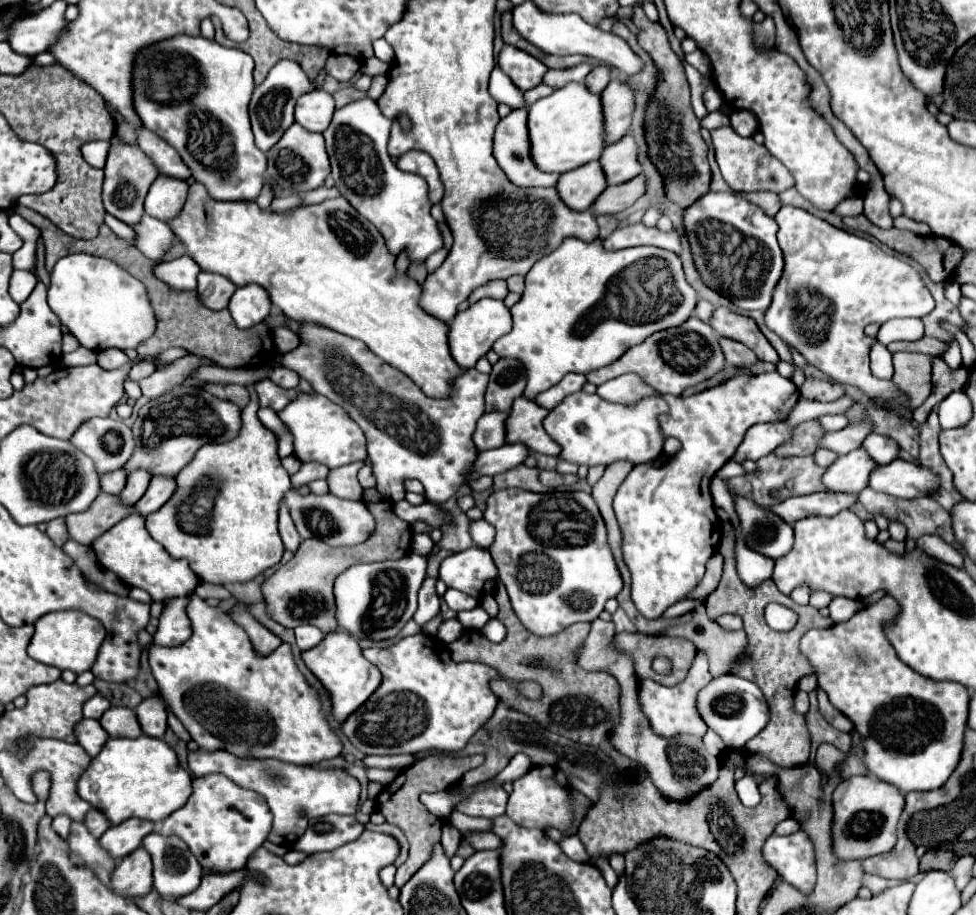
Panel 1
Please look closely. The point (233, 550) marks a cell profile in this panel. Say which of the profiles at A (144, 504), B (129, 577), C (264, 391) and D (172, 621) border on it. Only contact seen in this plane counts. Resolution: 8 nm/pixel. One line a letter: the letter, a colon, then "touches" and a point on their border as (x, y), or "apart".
A: touches (167, 500)
B: touches (168, 552)
C: touches (256, 396)
D: apart

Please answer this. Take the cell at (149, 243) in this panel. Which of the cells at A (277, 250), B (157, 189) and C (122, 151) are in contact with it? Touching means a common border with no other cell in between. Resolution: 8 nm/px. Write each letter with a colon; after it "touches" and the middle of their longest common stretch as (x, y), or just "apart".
A: touches (171, 230)
B: touches (156, 217)
C: touches (139, 220)

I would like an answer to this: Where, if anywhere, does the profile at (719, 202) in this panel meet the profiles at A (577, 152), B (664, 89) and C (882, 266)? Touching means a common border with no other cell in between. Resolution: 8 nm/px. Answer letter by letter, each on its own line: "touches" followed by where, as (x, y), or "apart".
A: apart
B: touches (697, 198)
C: touches (784, 262)

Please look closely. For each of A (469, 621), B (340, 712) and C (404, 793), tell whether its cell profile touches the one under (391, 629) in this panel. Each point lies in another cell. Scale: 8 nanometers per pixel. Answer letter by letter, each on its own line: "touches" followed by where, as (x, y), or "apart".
A: apart
B: touches (350, 633)
C: apart

